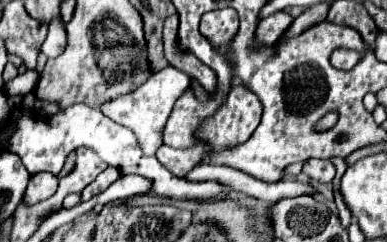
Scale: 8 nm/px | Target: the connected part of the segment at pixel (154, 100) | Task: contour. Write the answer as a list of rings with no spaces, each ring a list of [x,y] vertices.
[[[169,65],[163,71],[151,75],[137,89],[125,93],[125,95],[119,95],[111,101],[105,101],[101,105],[101,113],[107,115],[111,121],[123,125],[123,127],[129,127],[137,135],[137,141],[139,141],[143,153],[155,155],[155,151],[163,145],[161,129],[165,127],[165,121],[169,119],[169,113],[171,113],[177,97],[181,97],[181,93],[187,89],[187,85],[189,85],[189,77],[183,71]]]

